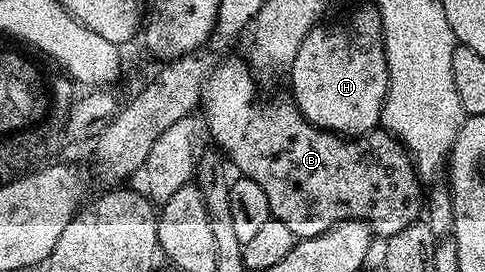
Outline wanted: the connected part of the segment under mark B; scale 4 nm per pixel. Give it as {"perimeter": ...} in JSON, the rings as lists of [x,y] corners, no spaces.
{"perimeter":[[[228,59],[225,63],[220,63],[209,70],[207,79],[200,91],[200,107],[204,111],[204,119],[208,122],[208,131],[212,134],[213,139],[224,149],[223,154],[228,154],[227,162],[237,167],[239,174],[243,178],[250,181],[258,181],[258,185],[262,185],[262,193],[266,193],[266,201],[272,210],[271,218],[282,221],[282,225],[286,225],[286,229],[290,229],[290,233],[296,235],[297,240],[309,239],[310,237],[318,237],[322,233],[326,233],[336,223],[350,221],[351,219],[360,219],[372,228],[377,236],[387,237],[394,233],[402,233],[402,229],[406,229],[406,225],[417,222],[421,218],[422,212],[426,207],[426,191],[422,186],[422,180],[416,174],[416,167],[412,164],[412,157],[408,154],[403,143],[391,135],[388,131],[377,129],[368,131],[364,135],[355,137],[345,137],[335,131],[326,131],[323,127],[316,127],[307,117],[296,108],[295,102],[291,98],[272,99],[268,104],[259,103],[256,100],[256,79],[253,68],[247,62],[244,63],[240,59]]]}

